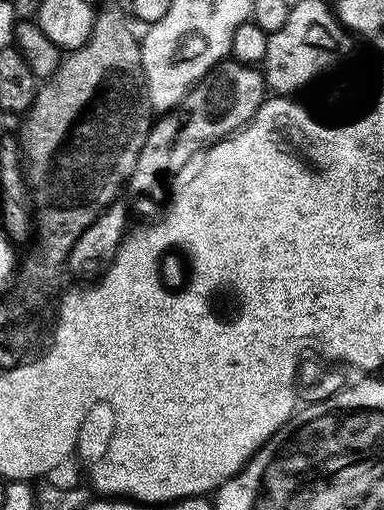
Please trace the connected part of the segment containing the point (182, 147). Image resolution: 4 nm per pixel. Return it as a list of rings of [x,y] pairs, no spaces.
[[[233,59],[218,62],[201,81],[197,81],[191,89],[186,90],[186,97],[182,102],[173,109],[163,112],[159,116],[162,118],[159,121],[157,118],[151,124],[148,139],[144,139],[144,147],[140,147],[140,159],[136,159],[136,167],[128,182],[128,193],[134,196],[133,212],[146,217],[142,219],[153,218],[164,205],[161,197],[166,193],[166,173],[180,172],[193,159],[194,153],[201,154],[217,141],[222,141],[231,133],[237,133],[239,129],[243,129],[256,115],[256,111],[262,106],[263,101],[267,100],[267,97],[266,79],[261,68],[245,65]]]

